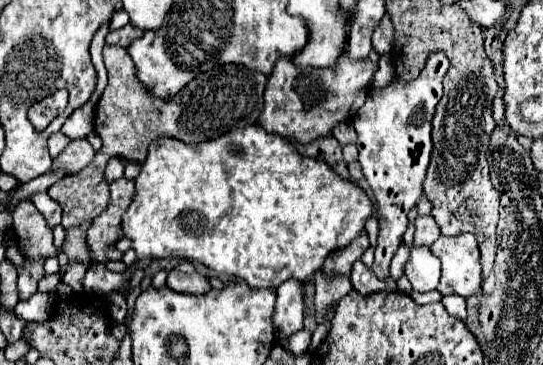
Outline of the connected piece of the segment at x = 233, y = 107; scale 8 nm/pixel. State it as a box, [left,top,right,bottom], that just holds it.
[95,46,267,164]

